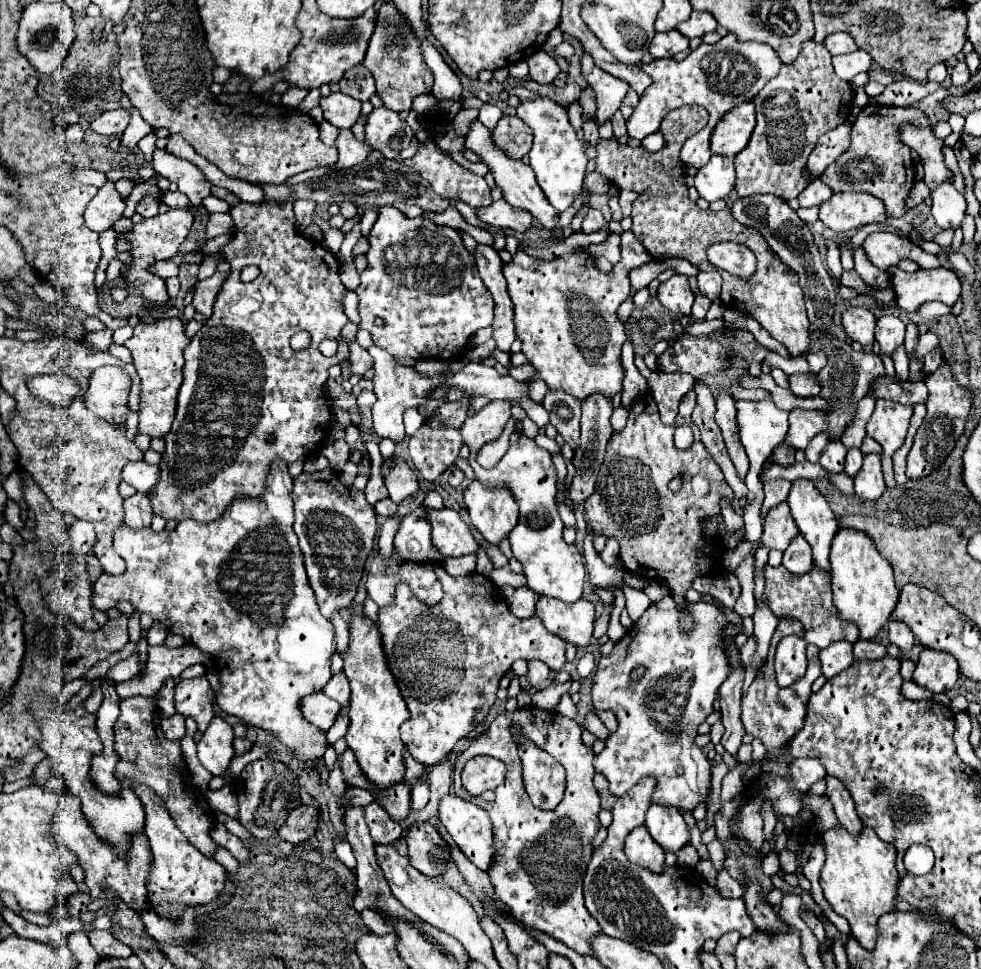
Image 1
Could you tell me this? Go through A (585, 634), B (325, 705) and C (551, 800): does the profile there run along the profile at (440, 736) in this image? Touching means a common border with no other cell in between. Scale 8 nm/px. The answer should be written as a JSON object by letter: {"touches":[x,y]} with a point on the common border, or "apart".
{"A":{"touches":[548,629]},"B":"apart","C":"apart"}

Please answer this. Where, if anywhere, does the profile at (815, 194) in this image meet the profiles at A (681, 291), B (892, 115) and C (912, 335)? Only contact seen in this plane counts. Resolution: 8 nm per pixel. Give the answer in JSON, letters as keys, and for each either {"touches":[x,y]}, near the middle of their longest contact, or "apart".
{"A":"apart","B":{"touches":[827,185]},"C":"apart"}

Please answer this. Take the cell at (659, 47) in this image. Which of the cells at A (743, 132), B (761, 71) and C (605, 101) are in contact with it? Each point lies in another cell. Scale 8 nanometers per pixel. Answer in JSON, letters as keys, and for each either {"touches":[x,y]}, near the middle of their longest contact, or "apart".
{"A":"apart","B":{"touches":[664,57]},"C":"apart"}

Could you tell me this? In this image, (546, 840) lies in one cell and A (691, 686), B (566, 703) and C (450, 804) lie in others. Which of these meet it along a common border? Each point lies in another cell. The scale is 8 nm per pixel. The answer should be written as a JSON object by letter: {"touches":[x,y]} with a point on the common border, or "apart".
{"A":{"touches":[593,765]},"B":{"touches":[564,715]},"C":{"touches":[490,821]}}

